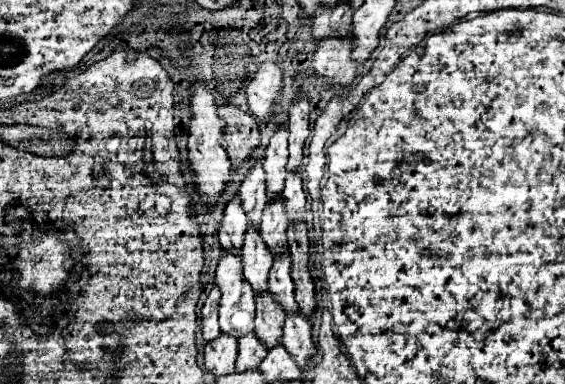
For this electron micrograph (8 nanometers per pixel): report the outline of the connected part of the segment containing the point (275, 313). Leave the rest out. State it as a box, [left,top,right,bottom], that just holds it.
[253,293,285,349]

